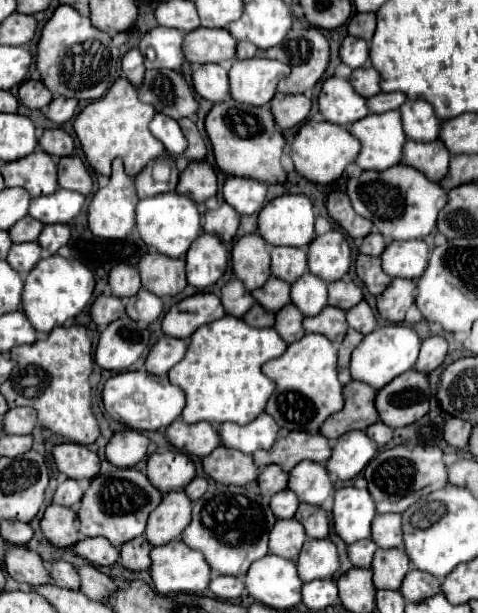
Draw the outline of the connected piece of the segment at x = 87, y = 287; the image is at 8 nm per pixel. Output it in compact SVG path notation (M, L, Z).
M51 255L47 259L41 259L33 271L23 281L23 295L21 295L21 305L39 333L49 333L53 327L63 325L67 319L79 315L83 307L89 303L93 295L95 279L93 273L77 259L65 259L61 255Z

